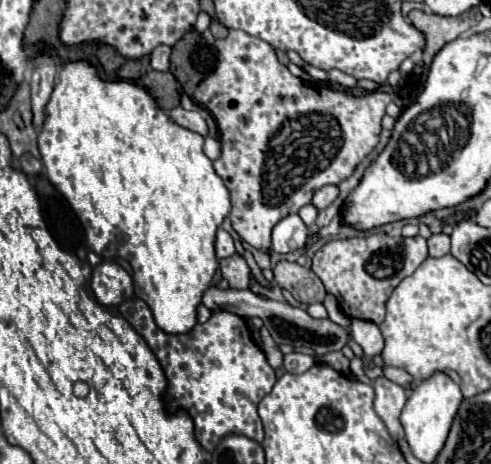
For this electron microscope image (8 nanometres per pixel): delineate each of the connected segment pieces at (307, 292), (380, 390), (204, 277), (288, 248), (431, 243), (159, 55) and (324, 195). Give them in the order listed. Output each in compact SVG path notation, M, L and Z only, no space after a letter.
M280 260L274 266L274 284L288 290L298 302L306 304L322 302L326 294L320 278L312 270L288 260Z
M378 376L372 386L376 392L376 398L374 398L376 414L384 420L384 424L394 440L398 440L398 442L404 440L400 412L402 412L402 406L406 404L406 390L400 384L394 384L384 376Z
M68 62L62 66L60 70L60 82L56 84L52 98L46 106L46 122L42 126L42 132L38 136L38 146L40 146L40 154L42 154L42 162L46 166L48 172L48 180L56 186L56 190L60 194L64 194L64 198L68 200L68 204L72 206L78 220L82 222L84 234L86 234L86 242L90 246L92 252L96 252L100 258L104 260L128 260L132 266L132 280L134 280L134 292L138 298L142 298L152 314L154 320L158 324L160 330L164 330L166 334L188 334L196 324L198 324L198 306L202 304L202 294L212 286L212 278L218 270L218 258L216 258L216 250L214 250L214 238L216 238L216 230L222 224L222 220L228 216L230 212L230 196L228 196L228 188L224 186L222 178L214 172L212 160L202 152L202 144L204 138L192 130L186 130L178 124L174 124L164 110L160 110L154 102L154 98L144 90L138 88L130 82L104 82L98 78L96 68L92 68L88 62Z
M288 214L272 230L272 250L278 254L290 254L302 250L308 238L308 228L298 214Z
M434 234L428 238L428 256L440 258L450 252L450 238L446 234Z
M158 46L150 54L150 68L160 70L160 72L166 72L168 66L170 66L168 60L170 60L170 48L168 46Z
M324 186L320 190L314 192L314 198L312 198L312 206L322 210L326 208L330 202L334 202L334 198L338 196L338 188L336 186Z

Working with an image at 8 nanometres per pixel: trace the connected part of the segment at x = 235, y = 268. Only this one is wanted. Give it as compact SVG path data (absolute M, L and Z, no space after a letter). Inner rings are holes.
M234 254L230 258L220 260L220 270L222 270L222 276L228 280L230 288L234 288L234 290L248 288L250 268L248 268L248 264L246 264L246 260L242 256Z

